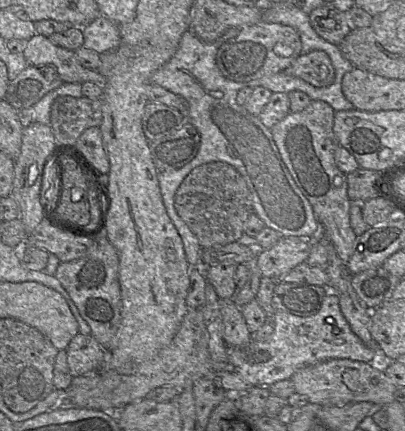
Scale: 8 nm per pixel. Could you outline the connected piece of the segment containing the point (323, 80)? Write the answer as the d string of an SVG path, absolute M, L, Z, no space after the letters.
M321 50L301 54L284 70L315 87L327 87L335 80L335 70L329 56Z

